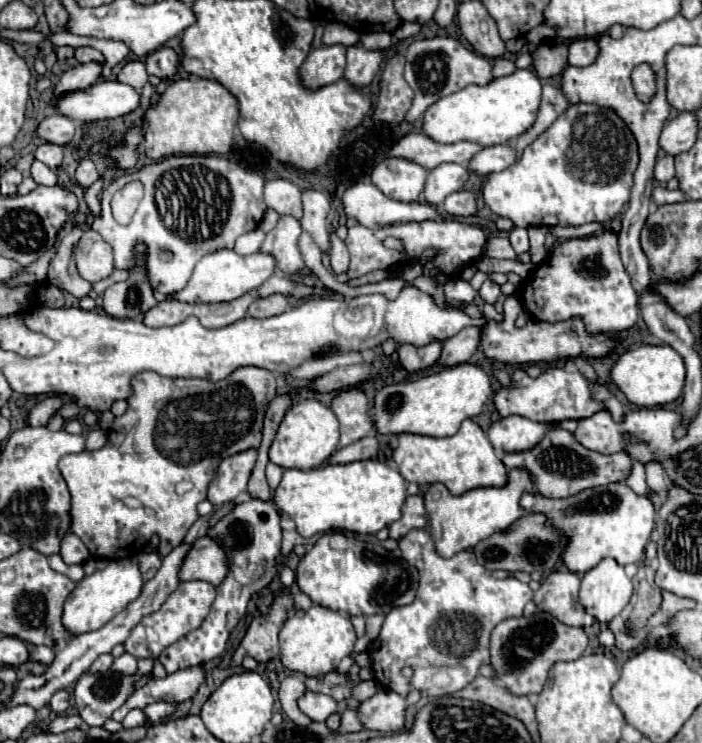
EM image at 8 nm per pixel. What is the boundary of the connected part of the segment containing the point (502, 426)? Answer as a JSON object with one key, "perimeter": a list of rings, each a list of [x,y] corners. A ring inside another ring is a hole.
{"perimeter":[[[507,416],[489,426],[487,438],[497,452],[521,452],[533,448],[551,426],[561,426],[573,432],[577,428],[577,422],[563,420],[561,424],[541,424],[523,416]]]}

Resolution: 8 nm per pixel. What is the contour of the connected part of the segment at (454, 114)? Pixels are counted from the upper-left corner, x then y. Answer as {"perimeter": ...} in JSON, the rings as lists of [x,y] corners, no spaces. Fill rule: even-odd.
{"perimeter":[[[531,68],[493,78],[485,86],[471,84],[455,94],[439,98],[433,106],[429,106],[423,114],[423,132],[441,144],[453,144],[461,140],[477,142],[481,146],[507,144],[535,124],[541,104],[541,88],[543,84]]]}

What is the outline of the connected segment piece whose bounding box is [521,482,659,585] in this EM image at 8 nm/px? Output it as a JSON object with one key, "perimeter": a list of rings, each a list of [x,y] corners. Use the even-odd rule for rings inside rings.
{"perimeter":[[[625,482],[589,488],[561,500],[523,494],[521,506],[533,512],[547,514],[551,524],[569,538],[569,546],[563,552],[563,560],[565,560],[565,566],[577,574],[585,574],[587,570],[597,566],[599,560],[611,556],[623,566],[625,574],[631,578],[633,585],[638,585],[638,579],[635,577],[638,566],[635,563],[643,560],[645,556],[643,552],[649,540],[657,546],[655,524],[657,524],[659,510],[655,514],[655,506],[651,498],[635,494]]]}

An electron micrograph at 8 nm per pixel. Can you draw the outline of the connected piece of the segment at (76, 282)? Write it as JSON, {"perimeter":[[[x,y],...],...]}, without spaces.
{"perimeter":[[[75,226],[67,234],[61,236],[57,254],[53,256],[53,260],[49,264],[49,272],[47,272],[49,284],[73,294],[79,300],[85,298],[93,290],[93,284],[89,284],[87,280],[83,280],[79,276],[79,272],[75,270],[75,262],[73,262],[73,248],[79,242],[81,234],[83,234],[83,228]]]}

